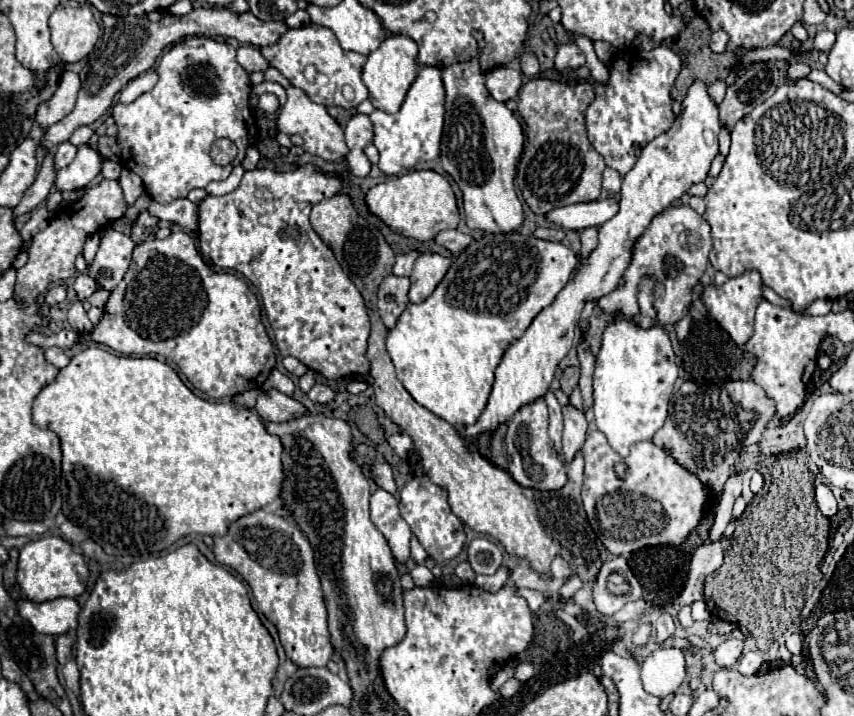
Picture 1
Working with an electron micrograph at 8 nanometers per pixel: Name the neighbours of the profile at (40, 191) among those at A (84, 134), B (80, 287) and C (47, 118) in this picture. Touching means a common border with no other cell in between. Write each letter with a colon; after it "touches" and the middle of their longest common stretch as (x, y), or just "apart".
A: apart
B: apart
C: apart

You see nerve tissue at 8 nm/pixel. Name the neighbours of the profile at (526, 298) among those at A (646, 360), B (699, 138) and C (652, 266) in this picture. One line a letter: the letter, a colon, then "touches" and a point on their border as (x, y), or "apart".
A: apart
B: touches (516, 340)
C: apart

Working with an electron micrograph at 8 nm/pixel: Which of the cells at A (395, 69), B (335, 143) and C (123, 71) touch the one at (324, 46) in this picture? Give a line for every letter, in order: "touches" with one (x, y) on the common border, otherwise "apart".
A: touches (362, 80)
B: touches (307, 95)
C: touches (277, 41)

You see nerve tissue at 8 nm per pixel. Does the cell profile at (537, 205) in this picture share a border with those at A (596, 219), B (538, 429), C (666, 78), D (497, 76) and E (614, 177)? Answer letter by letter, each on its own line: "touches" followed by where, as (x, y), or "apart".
A: touches (570, 203)
B: apart
C: touches (587, 131)
D: touches (519, 89)
E: touches (601, 177)

